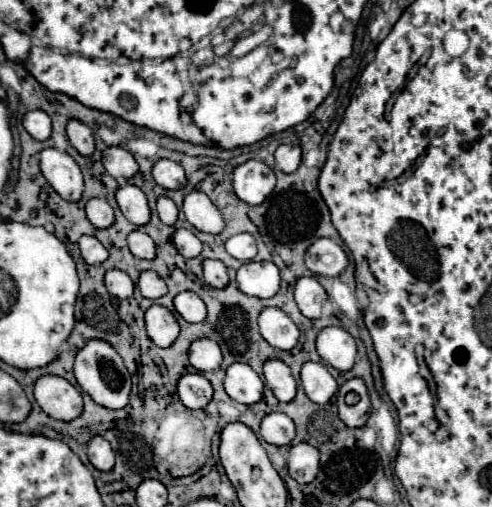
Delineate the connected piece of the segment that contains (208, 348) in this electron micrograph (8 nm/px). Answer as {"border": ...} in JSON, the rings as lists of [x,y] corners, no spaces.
{"border":[[[202,338],[190,346],[190,364],[196,370],[208,372],[208,370],[214,370],[216,366],[220,366],[220,362],[222,362],[222,352],[214,340]]]}

